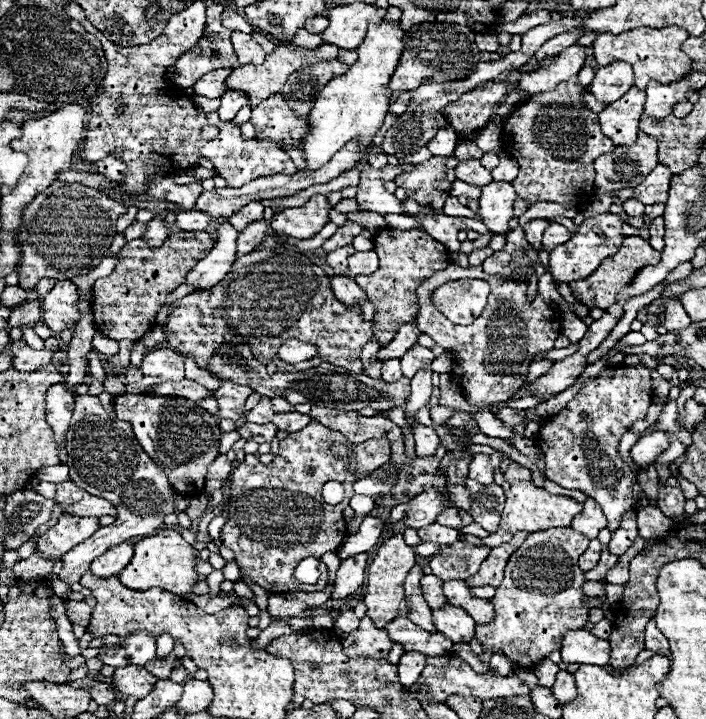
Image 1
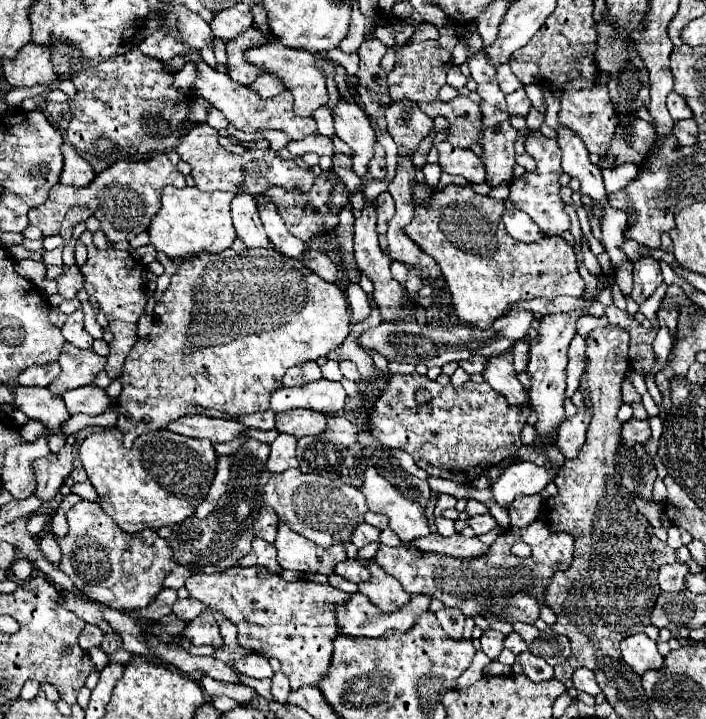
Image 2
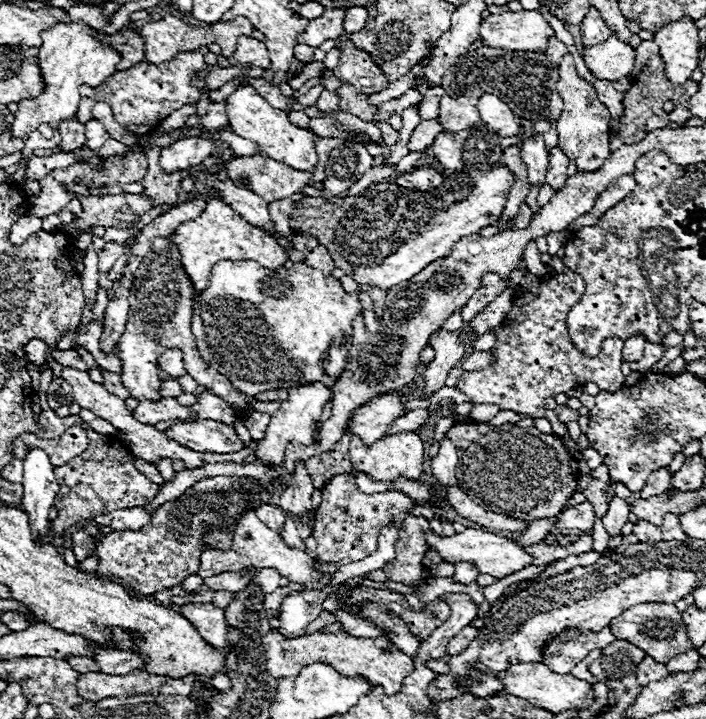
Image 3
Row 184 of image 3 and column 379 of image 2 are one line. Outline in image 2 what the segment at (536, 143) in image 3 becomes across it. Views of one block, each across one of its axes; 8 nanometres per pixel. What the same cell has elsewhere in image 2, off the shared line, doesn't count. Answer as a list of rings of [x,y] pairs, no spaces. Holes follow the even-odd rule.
[[[362,522],[360,526],[354,528],[352,536],[350,536],[350,542],[356,546],[356,548],[364,548],[366,544],[370,542],[378,542],[378,536],[380,536],[380,530],[376,526],[370,526],[366,522]]]

